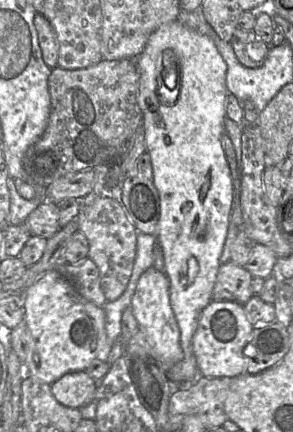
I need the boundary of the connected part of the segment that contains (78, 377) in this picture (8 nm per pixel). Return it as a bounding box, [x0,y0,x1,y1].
[50,370,99,408]

